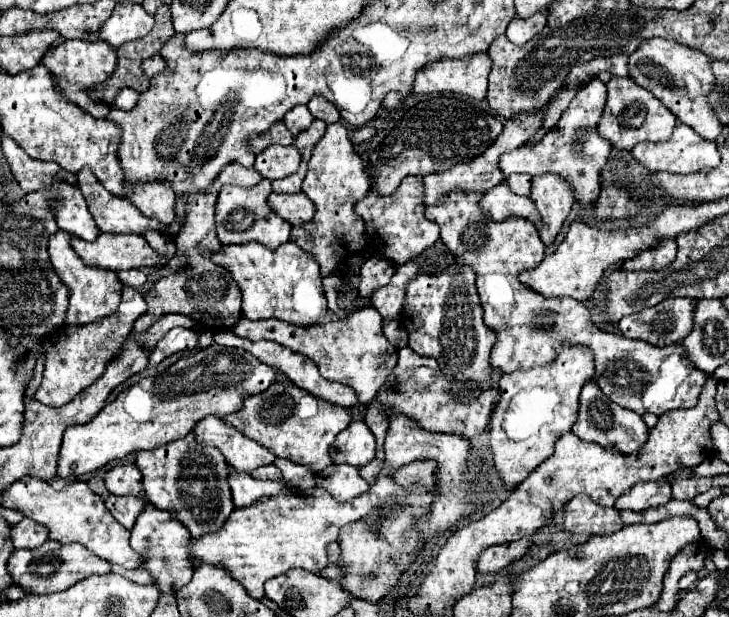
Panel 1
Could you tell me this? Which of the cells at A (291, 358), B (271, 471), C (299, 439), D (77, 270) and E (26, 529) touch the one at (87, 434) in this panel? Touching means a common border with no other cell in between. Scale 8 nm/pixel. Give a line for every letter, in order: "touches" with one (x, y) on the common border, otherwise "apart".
A: touches (250, 354)
B: apart
C: touches (250, 395)
D: apart
E: apart

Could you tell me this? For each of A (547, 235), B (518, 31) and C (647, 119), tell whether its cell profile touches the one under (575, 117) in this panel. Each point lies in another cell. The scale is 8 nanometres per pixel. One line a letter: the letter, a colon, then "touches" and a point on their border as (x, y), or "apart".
A: touches (562, 178)
B: apart
C: touches (600, 117)

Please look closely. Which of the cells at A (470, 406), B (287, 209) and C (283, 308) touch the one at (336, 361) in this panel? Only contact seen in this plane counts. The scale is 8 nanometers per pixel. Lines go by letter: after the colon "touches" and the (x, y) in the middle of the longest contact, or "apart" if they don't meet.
A: touches (390, 375)
B: apart
C: touches (281, 320)

